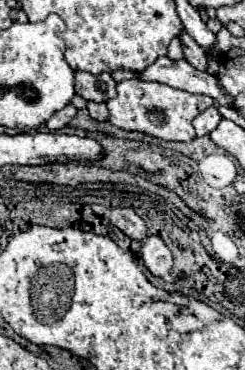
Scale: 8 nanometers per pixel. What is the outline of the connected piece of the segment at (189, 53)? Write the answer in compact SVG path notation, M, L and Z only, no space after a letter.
M182 33L180 35L182 39L182 49L184 49L184 59L198 71L206 71L208 69L208 61L210 57L206 55L206 51L188 35L188 33Z

